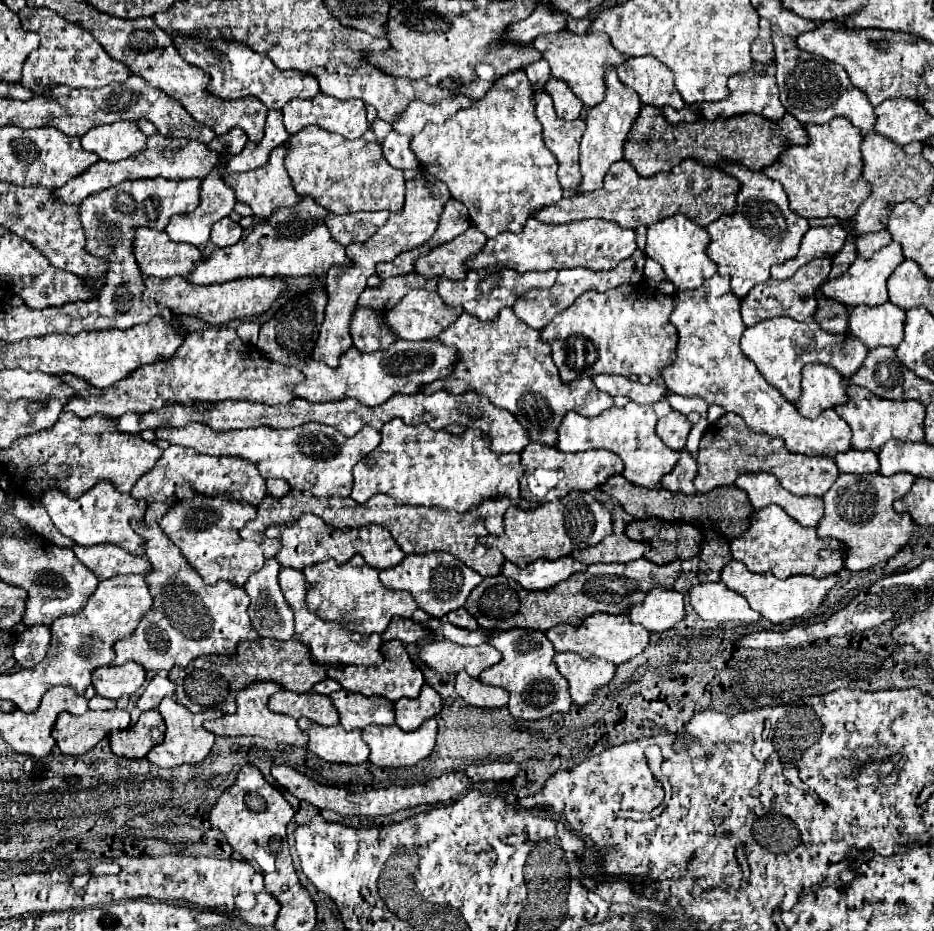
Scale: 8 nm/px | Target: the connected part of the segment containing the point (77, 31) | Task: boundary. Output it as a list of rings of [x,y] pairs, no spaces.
[[[22,8],[18,12],[24,30],[34,30],[40,34],[40,46],[26,58],[26,66],[22,68],[20,84],[30,90],[32,94],[42,94],[48,86],[70,86],[70,88],[102,88],[110,82],[124,82],[132,72],[118,60],[110,58],[106,50],[84,32],[78,24],[72,24],[50,12],[48,8]]]

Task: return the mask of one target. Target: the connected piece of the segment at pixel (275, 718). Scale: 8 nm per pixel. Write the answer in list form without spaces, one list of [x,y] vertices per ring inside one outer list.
[[[256,682],[256,684],[250,684],[246,690],[238,692],[236,696],[236,704],[238,704],[238,710],[234,714],[228,714],[228,716],[222,716],[220,720],[208,720],[204,724],[204,728],[216,736],[262,736],[262,738],[268,738],[268,740],[276,740],[276,742],[282,742],[282,744],[288,744],[288,746],[296,746],[296,748],[306,748],[306,732],[302,732],[298,726],[296,726],[296,720],[290,718],[290,716],[282,716],[282,714],[274,714],[268,710],[268,698],[278,692],[280,686],[274,684],[274,682]]]

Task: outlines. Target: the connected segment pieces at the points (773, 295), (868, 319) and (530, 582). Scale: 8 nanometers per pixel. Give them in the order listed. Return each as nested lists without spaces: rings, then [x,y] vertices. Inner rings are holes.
[[[814,260],[802,266],[792,278],[788,280],[768,280],[766,284],[758,284],[750,290],[750,294],[742,300],[742,318],[746,326],[754,326],[756,322],[768,320],[768,318],[778,318],[778,316],[790,316],[792,320],[804,322],[814,316],[816,312],[816,298],[814,292],[820,288],[820,284],[828,278],[828,272],[832,268],[832,260]]]
[[[886,302],[878,308],[858,306],[850,312],[850,334],[860,338],[870,350],[878,346],[896,348],[904,338],[906,310]]]
[[[564,556],[560,560],[536,560],[526,568],[520,568],[512,562],[504,562],[502,574],[506,578],[516,580],[526,590],[546,590],[556,586],[558,582],[570,578],[574,572],[584,572],[588,566],[576,562],[572,556]]]

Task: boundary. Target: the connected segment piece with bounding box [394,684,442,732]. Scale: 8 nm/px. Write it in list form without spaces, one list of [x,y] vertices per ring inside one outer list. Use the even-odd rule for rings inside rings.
[[[424,684],[422,692],[418,698],[400,698],[396,704],[396,724],[406,730],[412,732],[416,730],[422,722],[426,722],[428,718],[434,718],[440,708],[442,708],[442,700],[438,696],[438,692],[434,692],[432,686]]]

